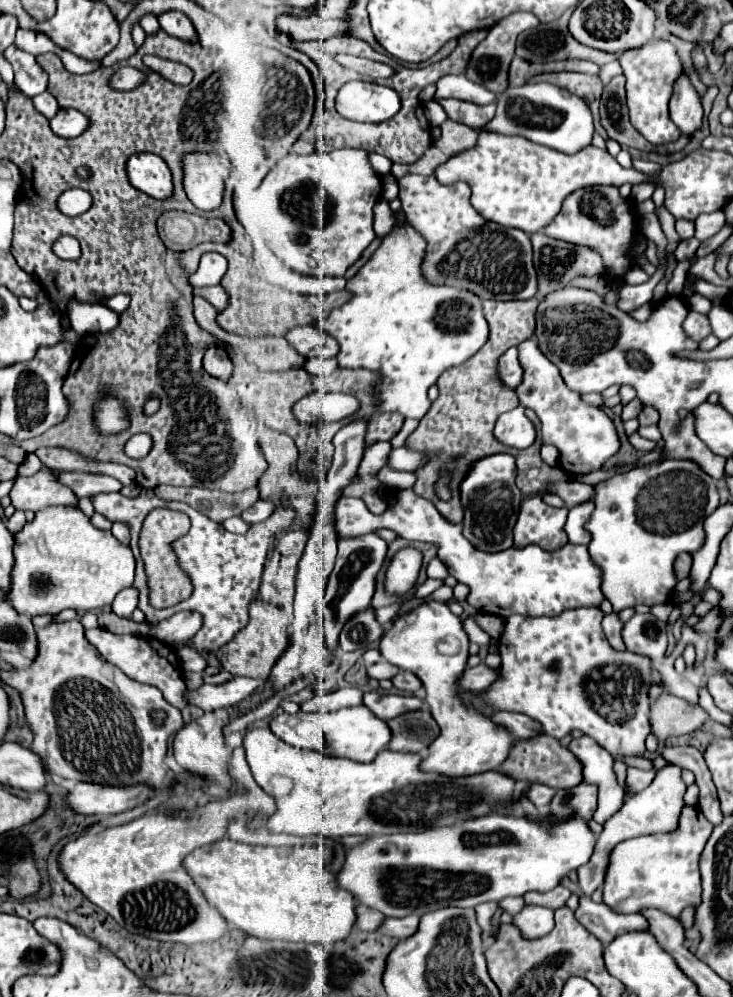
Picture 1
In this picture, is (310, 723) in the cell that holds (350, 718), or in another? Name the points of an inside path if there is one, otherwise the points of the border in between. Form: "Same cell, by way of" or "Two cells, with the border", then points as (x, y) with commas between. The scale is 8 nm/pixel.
Same cell, by way of (329, 722)

